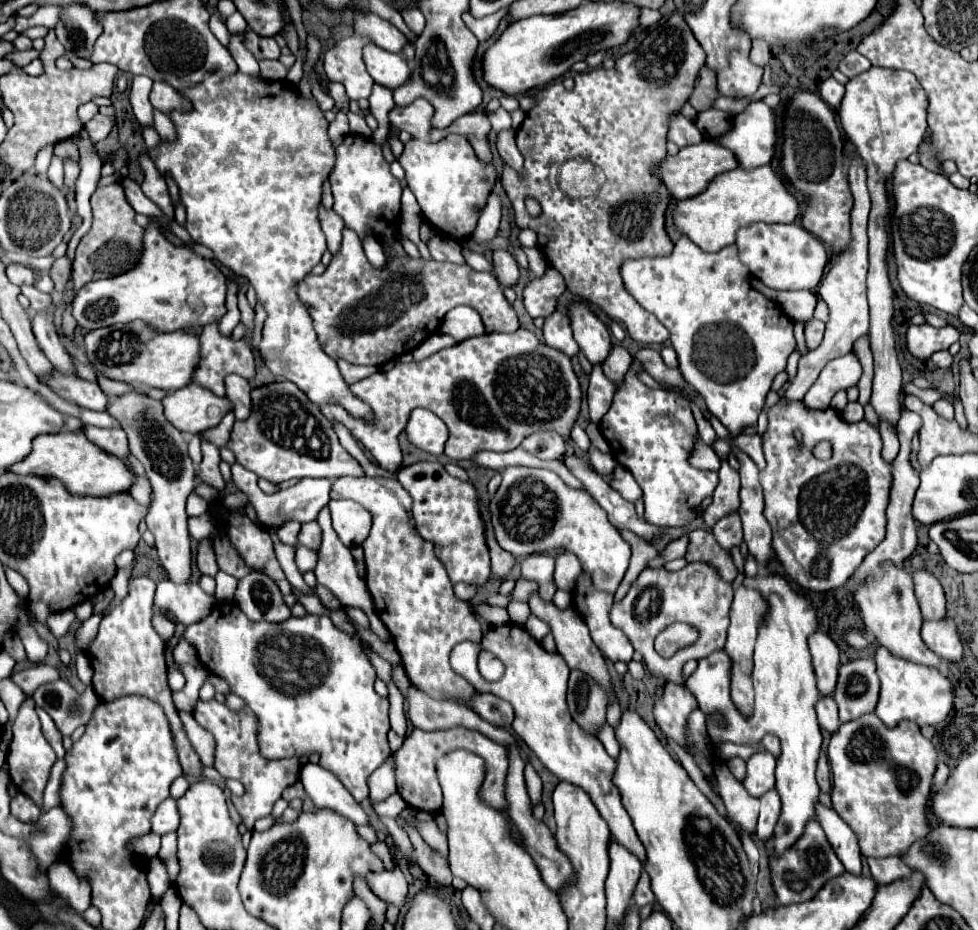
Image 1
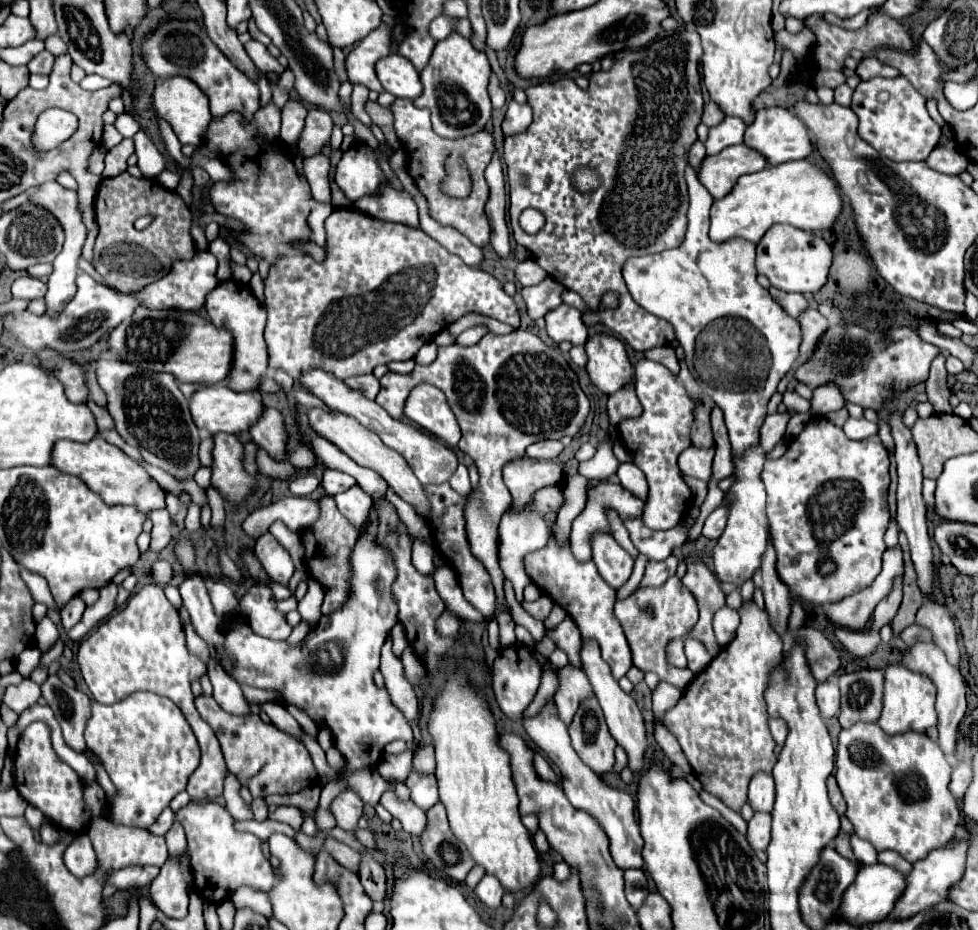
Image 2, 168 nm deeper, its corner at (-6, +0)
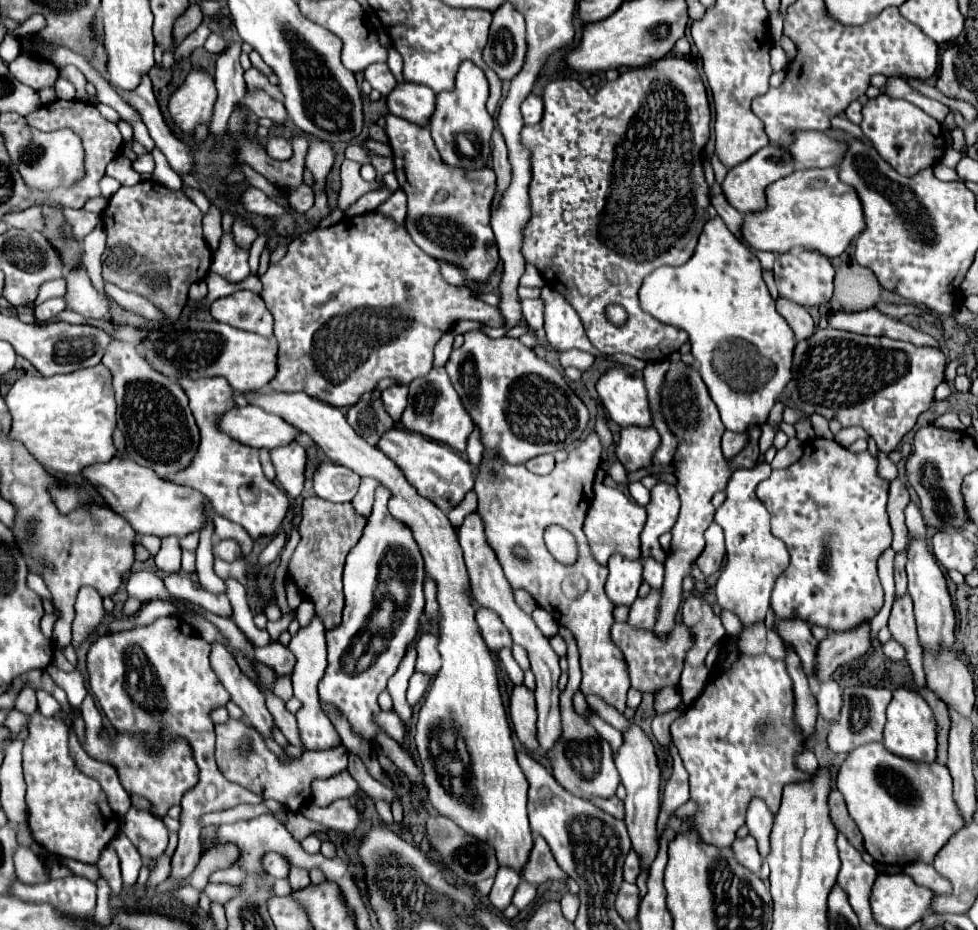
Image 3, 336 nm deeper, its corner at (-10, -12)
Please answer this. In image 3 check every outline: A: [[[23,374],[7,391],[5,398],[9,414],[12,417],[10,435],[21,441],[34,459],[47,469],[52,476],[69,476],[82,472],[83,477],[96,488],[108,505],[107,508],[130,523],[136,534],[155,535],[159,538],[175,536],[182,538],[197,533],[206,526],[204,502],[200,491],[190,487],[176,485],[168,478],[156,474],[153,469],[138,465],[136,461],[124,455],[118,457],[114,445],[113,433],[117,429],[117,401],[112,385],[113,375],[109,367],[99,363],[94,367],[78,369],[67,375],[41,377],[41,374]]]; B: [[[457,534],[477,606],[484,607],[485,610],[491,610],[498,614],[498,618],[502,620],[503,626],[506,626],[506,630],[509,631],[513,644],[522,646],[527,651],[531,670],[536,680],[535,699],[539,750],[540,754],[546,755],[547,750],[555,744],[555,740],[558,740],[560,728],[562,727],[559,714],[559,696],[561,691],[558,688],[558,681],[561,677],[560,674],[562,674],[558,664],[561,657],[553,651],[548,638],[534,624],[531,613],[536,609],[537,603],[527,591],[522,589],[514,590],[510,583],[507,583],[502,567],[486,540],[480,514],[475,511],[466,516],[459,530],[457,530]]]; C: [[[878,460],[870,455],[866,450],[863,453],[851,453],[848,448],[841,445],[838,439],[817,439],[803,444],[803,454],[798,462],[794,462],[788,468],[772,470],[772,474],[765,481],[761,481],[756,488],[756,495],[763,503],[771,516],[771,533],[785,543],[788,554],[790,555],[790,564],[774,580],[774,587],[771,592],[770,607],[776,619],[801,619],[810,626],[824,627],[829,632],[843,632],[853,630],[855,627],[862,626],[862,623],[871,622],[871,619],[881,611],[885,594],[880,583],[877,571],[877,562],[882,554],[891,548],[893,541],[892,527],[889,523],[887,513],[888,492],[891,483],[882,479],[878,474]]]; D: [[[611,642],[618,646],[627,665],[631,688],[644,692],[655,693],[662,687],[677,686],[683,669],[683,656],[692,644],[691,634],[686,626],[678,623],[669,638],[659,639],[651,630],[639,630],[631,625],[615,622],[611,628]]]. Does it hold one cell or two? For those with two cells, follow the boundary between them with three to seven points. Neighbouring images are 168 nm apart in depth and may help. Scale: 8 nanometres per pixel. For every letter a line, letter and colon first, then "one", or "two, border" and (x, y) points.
A: two, border (115, 456), (105, 462), (97, 462), (90, 465), (82, 473)
B: two, border (515, 590), (513, 592), (513, 600), (525, 612), (530, 614)
C: one
D: one

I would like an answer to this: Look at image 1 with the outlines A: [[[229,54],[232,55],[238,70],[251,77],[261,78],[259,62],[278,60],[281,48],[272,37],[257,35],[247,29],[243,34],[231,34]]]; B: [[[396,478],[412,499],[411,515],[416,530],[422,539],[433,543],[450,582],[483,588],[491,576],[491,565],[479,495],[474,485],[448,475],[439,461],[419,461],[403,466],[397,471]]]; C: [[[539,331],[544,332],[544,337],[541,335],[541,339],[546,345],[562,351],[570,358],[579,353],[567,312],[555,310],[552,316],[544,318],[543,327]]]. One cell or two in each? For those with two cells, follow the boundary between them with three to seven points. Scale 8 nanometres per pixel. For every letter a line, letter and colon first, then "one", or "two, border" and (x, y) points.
A: two, border (243, 34), (243, 44), (259, 61)
B: one
C: one

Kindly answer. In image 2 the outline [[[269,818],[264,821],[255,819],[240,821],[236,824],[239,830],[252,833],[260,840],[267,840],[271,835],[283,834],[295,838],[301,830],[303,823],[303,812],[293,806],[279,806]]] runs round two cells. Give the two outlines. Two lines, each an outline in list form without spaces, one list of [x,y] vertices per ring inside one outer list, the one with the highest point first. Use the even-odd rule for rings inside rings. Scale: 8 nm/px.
[[[279,806],[272,814],[269,815],[269,819],[284,822],[290,825],[294,830],[301,830],[301,824],[303,823],[303,812],[300,809],[293,806]]]
[[[269,818],[264,819],[264,821],[255,821],[255,819],[240,821],[236,826],[239,830],[256,835],[260,840],[267,840],[274,834],[283,834],[295,838],[298,832],[284,822]]]

